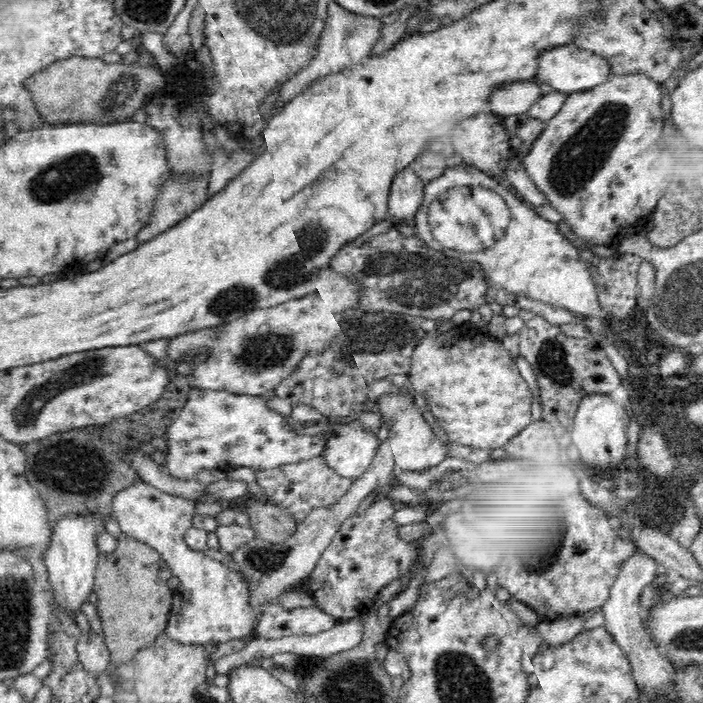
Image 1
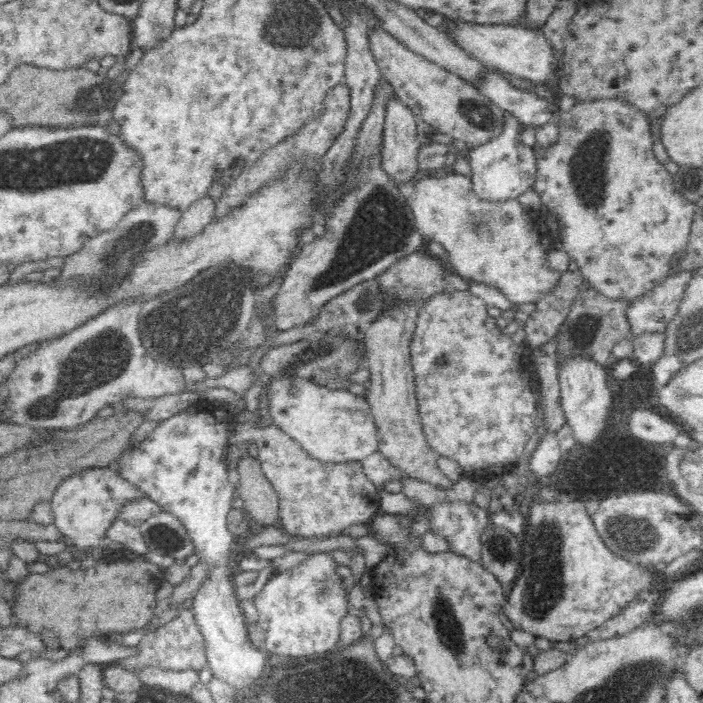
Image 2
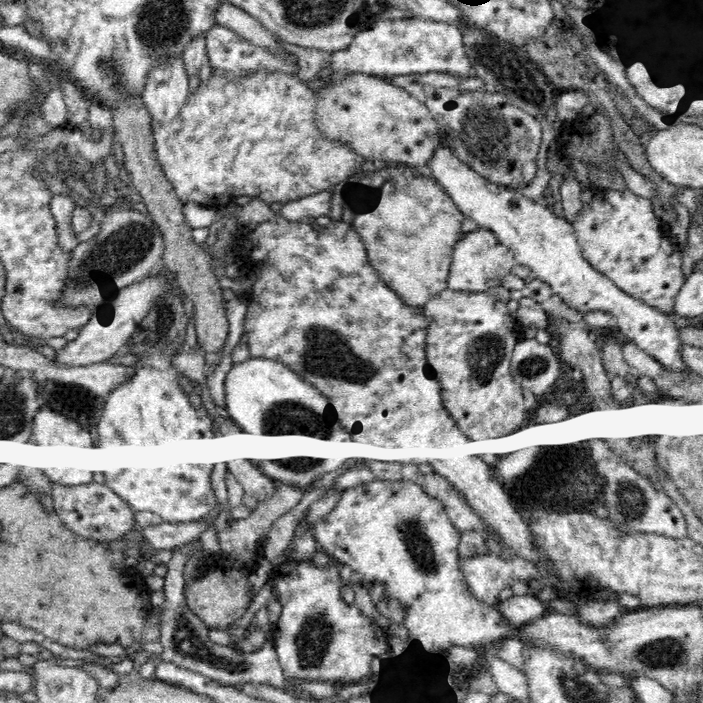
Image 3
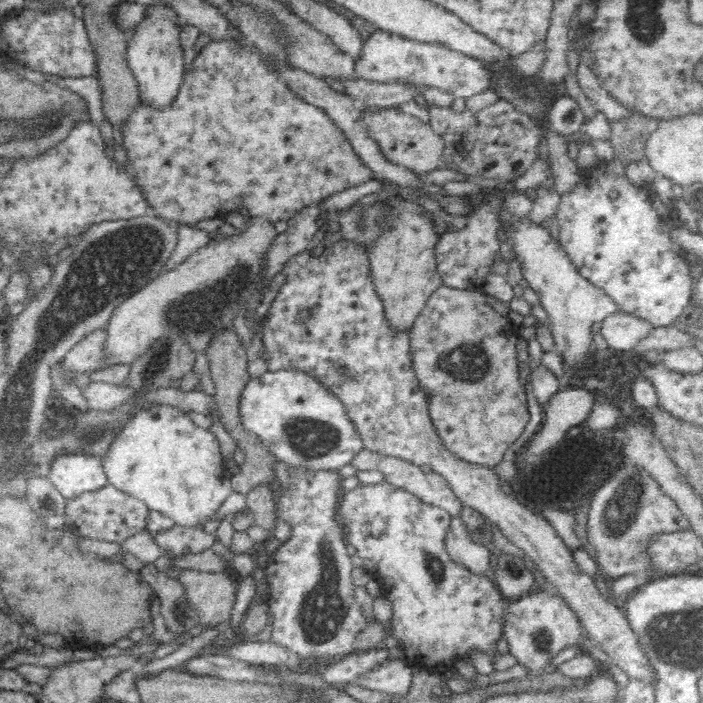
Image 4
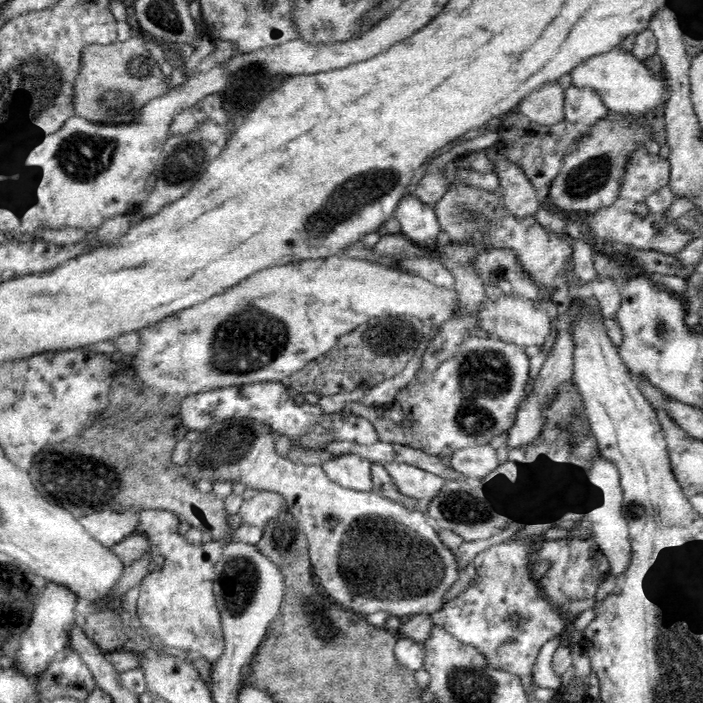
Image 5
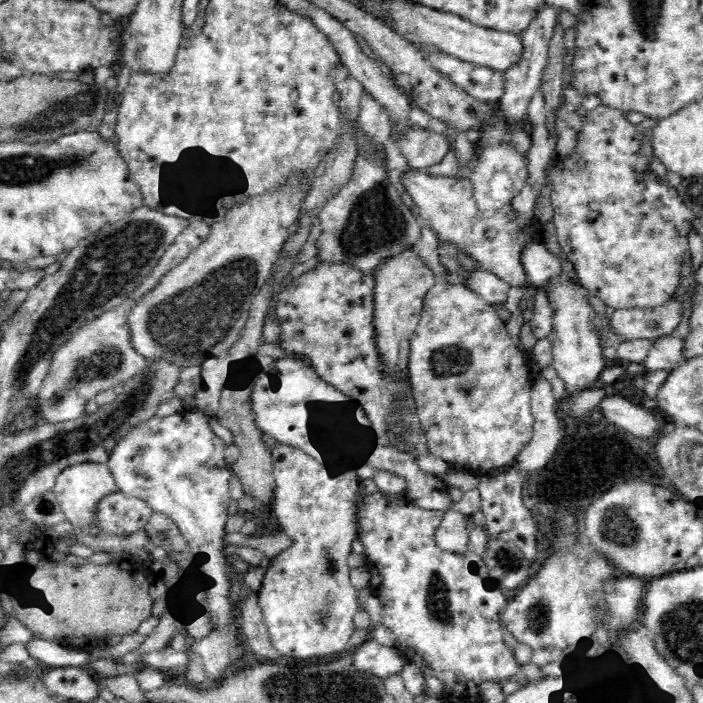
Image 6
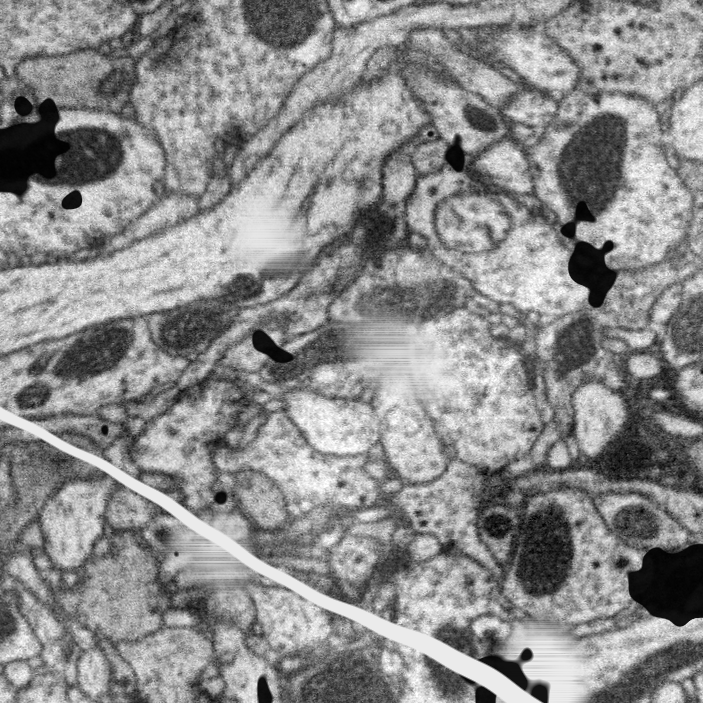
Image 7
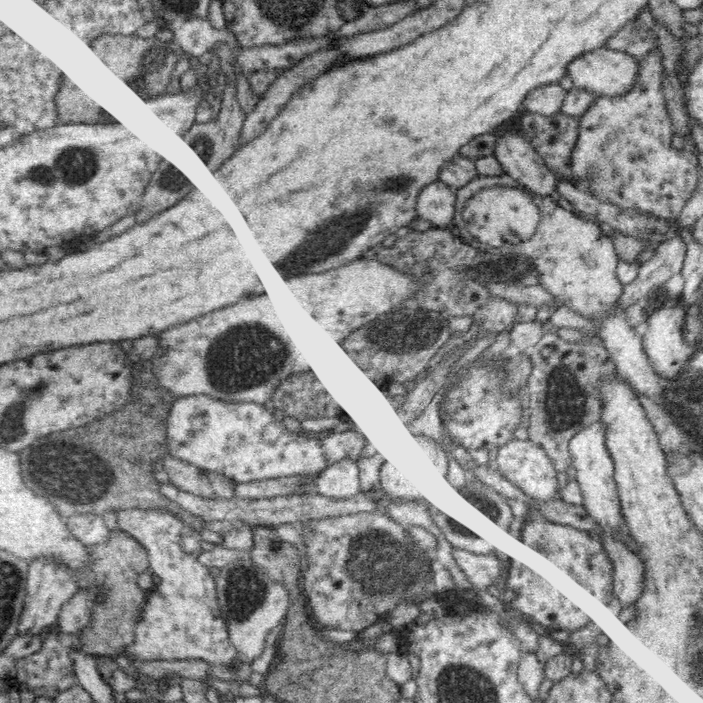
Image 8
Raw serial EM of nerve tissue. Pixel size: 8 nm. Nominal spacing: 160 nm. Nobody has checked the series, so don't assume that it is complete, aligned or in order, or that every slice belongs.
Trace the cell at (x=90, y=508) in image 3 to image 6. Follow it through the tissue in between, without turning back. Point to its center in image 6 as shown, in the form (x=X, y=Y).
(x=119, y=514)

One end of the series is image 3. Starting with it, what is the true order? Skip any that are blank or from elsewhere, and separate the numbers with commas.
3, 4, 6, 2, 7, 1, 8, 5

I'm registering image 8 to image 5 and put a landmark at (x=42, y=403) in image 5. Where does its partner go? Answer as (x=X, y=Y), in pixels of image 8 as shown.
(x=37, y=390)

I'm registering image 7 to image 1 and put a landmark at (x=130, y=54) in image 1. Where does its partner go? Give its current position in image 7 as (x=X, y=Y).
(x=134, y=39)

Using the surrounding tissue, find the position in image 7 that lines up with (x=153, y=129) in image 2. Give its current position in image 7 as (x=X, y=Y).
(x=157, y=122)

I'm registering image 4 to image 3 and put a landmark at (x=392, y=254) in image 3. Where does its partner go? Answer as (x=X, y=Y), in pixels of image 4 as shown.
(x=388, y=259)

